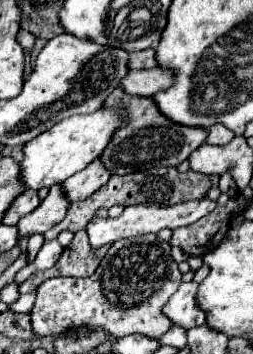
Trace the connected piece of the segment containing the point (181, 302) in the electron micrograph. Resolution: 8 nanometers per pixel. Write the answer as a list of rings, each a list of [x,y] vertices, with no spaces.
[[[195,281],[181,283],[177,293],[163,307],[163,313],[171,319],[173,325],[179,325],[183,329],[193,329],[193,327],[199,327],[205,323],[203,311],[197,311],[197,307],[195,307],[197,287],[199,285]]]

